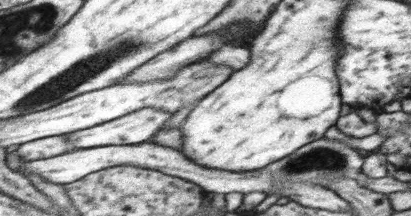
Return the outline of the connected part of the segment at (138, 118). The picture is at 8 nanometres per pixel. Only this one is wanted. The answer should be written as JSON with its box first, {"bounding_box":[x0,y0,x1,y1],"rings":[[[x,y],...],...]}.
{"bounding_box":[67,108,173,149],"rings":[[[143,108],[142,111],[130,112],[117,120],[67,136],[75,149],[90,149],[106,144],[111,146],[141,144],[152,140],[173,116],[157,108]]]}

